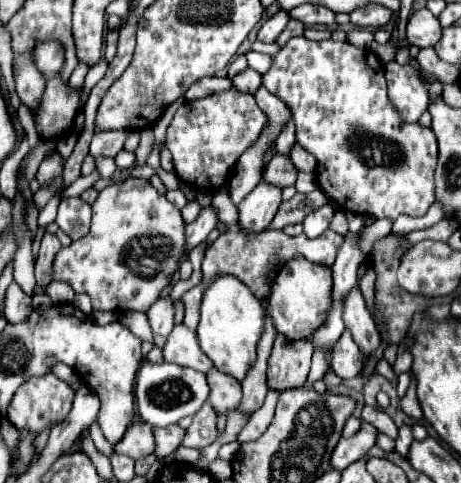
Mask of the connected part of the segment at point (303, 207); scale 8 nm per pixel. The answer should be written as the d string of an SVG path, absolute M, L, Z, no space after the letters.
M317 188L317 190L309 192L309 194L299 194L297 192L291 200L287 200L287 202L283 202L279 206L279 212L275 214L275 218L273 218L269 228L283 230L289 224L303 222L307 214L315 212L317 208L321 208L325 204L327 204L327 194L321 188Z

